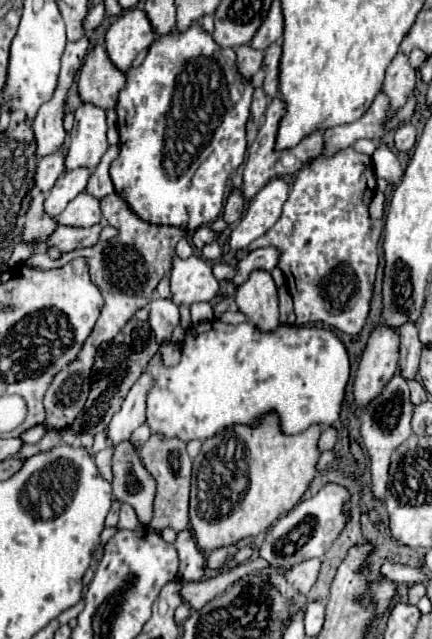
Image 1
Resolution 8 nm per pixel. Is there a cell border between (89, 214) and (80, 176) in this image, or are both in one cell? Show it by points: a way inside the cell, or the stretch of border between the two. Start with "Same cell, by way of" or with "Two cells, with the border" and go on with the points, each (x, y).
Two cells, with the border (57, 219), (57, 216), (65, 210), (67, 204), (83, 192)

